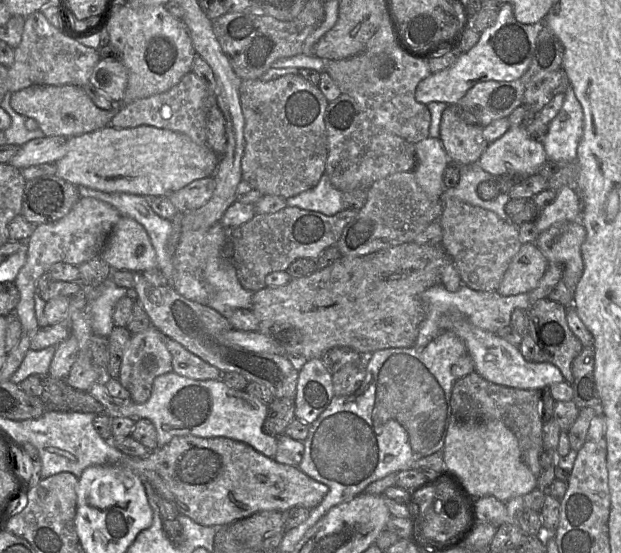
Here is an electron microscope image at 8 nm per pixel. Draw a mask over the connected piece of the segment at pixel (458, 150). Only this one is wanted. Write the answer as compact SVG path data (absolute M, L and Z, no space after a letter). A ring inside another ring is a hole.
M449 104L442 113L440 140L451 163L469 165L477 163L486 149L483 128L465 122L458 114L458 104Z

